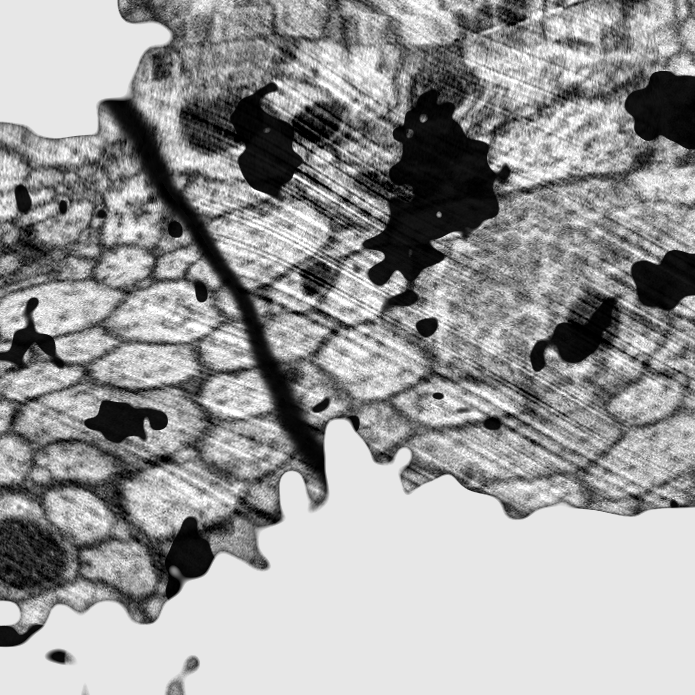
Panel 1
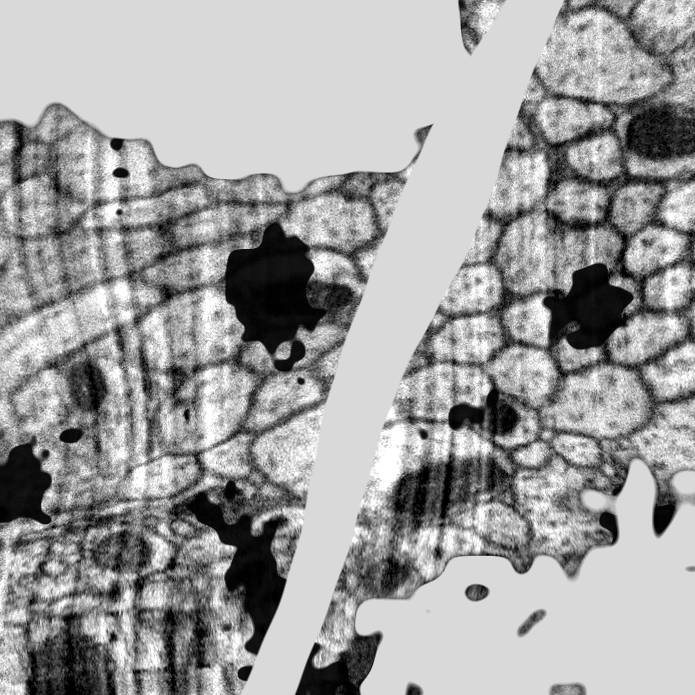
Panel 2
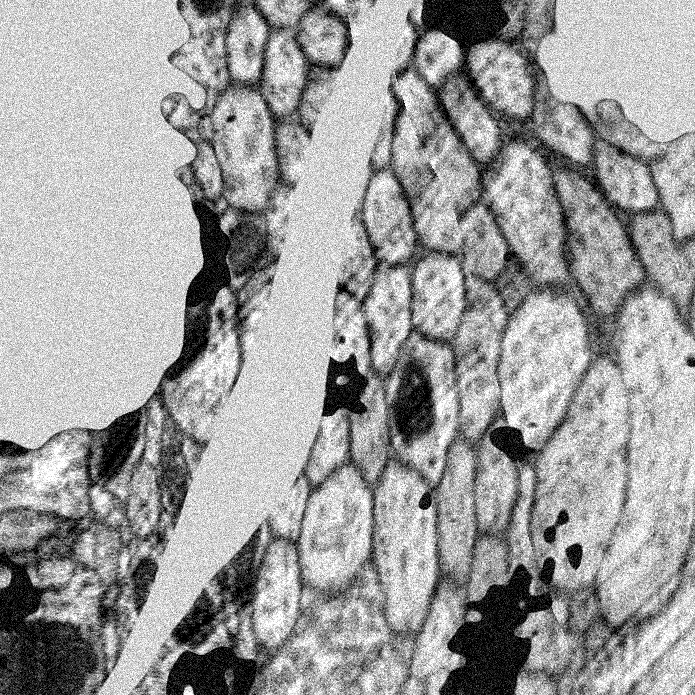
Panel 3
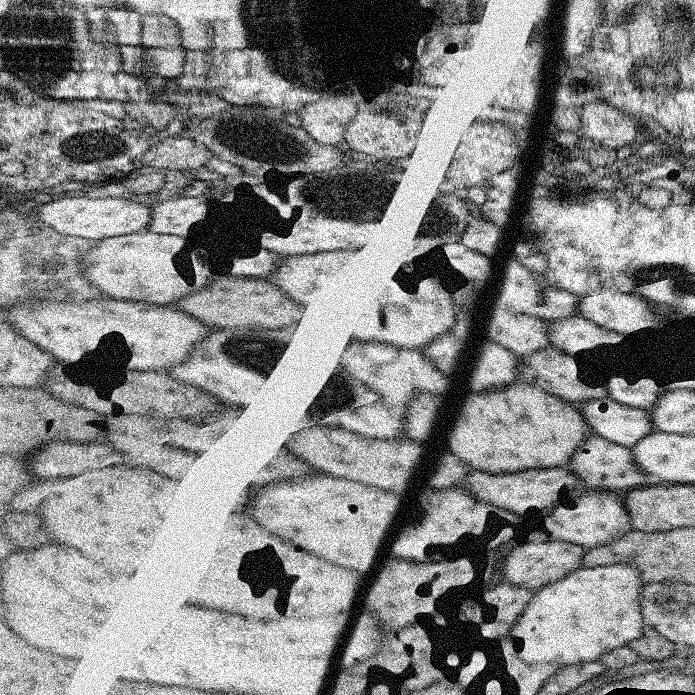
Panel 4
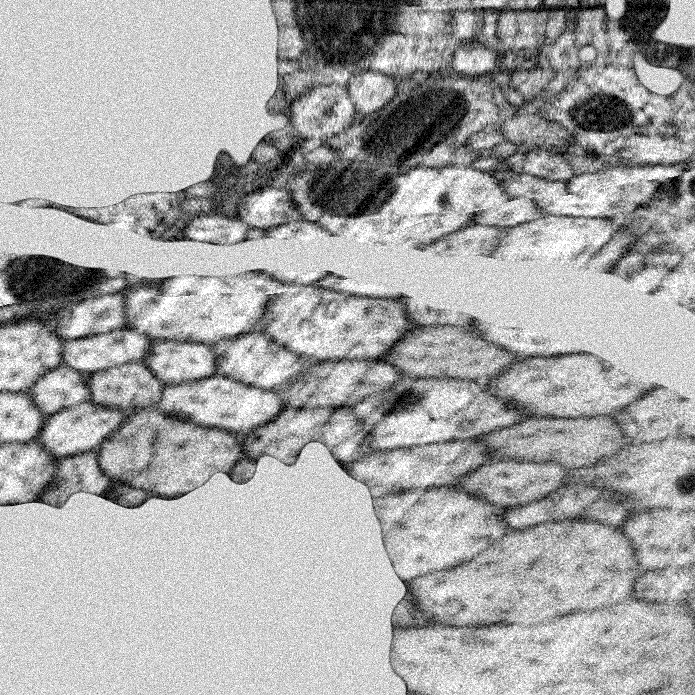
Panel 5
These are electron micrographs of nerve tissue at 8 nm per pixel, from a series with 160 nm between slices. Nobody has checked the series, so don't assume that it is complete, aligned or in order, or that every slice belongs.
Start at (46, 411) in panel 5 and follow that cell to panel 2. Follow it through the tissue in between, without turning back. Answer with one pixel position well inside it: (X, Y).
(676, 286)

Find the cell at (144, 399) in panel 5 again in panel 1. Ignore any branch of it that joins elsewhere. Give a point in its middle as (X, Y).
(19, 385)

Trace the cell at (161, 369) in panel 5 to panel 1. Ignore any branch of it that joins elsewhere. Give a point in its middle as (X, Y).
(83, 346)

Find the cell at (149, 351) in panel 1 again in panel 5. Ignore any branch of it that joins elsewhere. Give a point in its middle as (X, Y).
(219, 403)

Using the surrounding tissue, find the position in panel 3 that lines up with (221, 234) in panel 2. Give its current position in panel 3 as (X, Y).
(484, 442)

